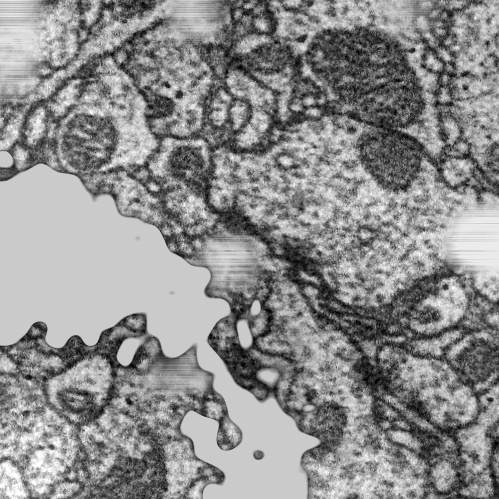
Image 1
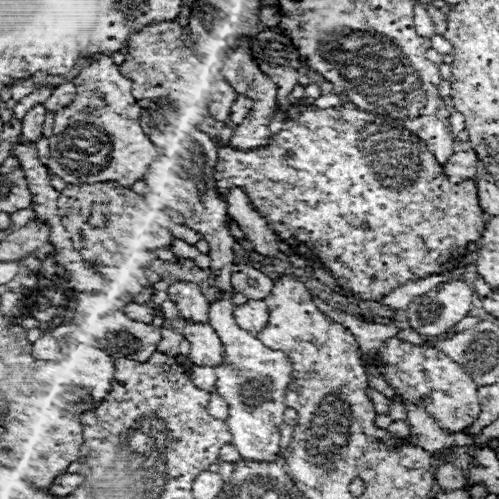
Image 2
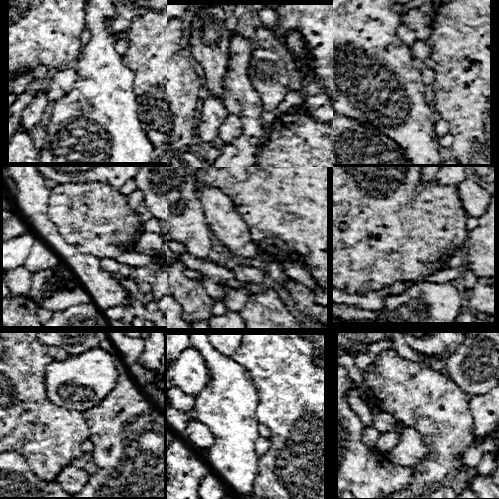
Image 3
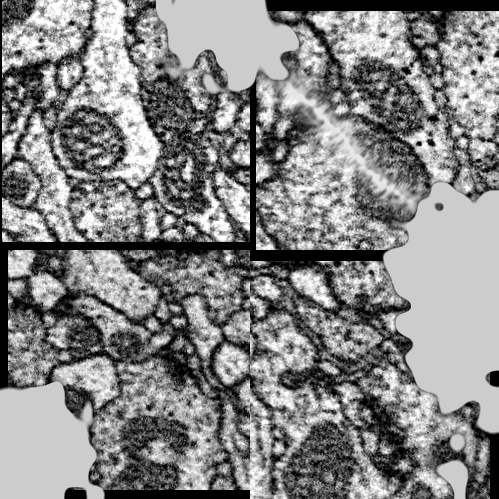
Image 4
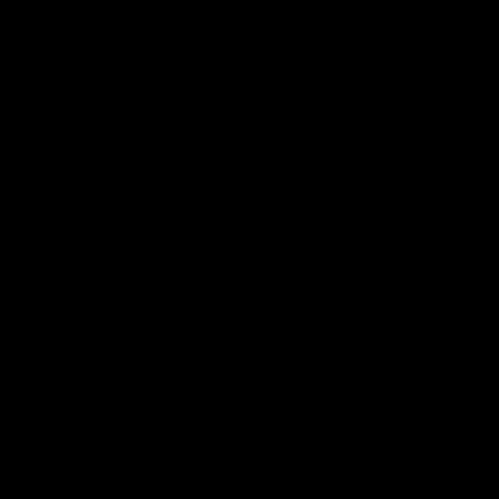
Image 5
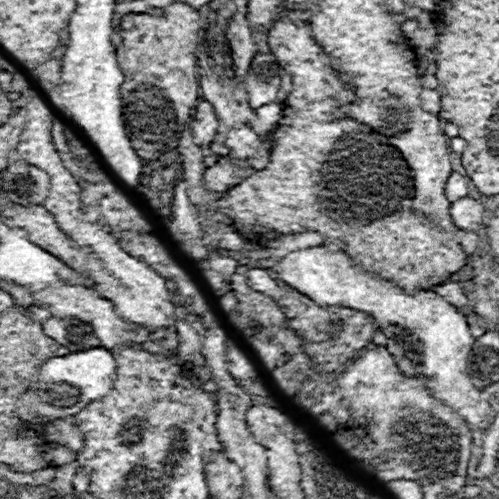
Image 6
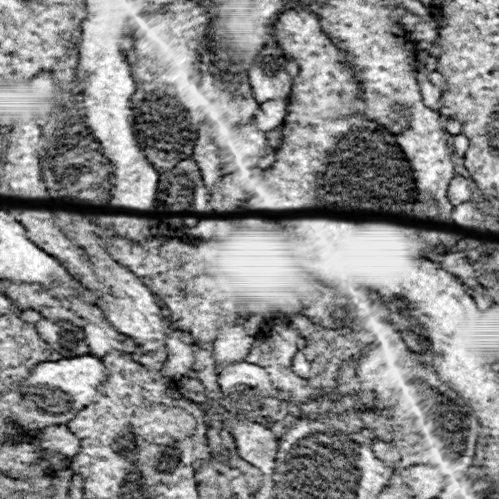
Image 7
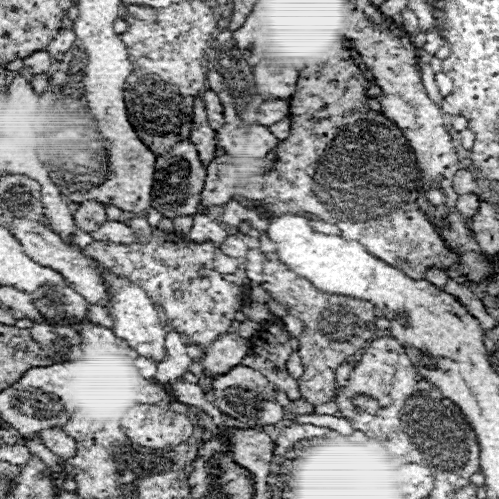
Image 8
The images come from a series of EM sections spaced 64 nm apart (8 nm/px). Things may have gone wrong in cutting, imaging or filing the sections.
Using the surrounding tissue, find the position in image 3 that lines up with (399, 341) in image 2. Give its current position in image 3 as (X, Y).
(393, 352)

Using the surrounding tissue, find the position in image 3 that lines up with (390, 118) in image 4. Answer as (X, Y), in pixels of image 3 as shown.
(376, 114)

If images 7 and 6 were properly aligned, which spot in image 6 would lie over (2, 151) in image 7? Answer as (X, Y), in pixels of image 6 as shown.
(11, 117)

